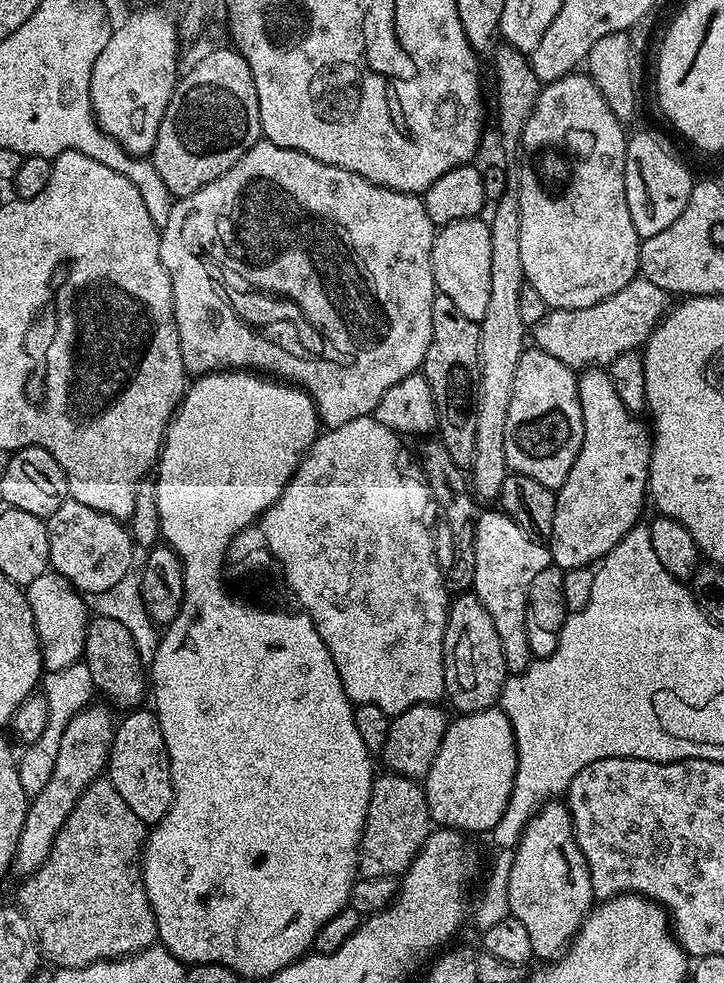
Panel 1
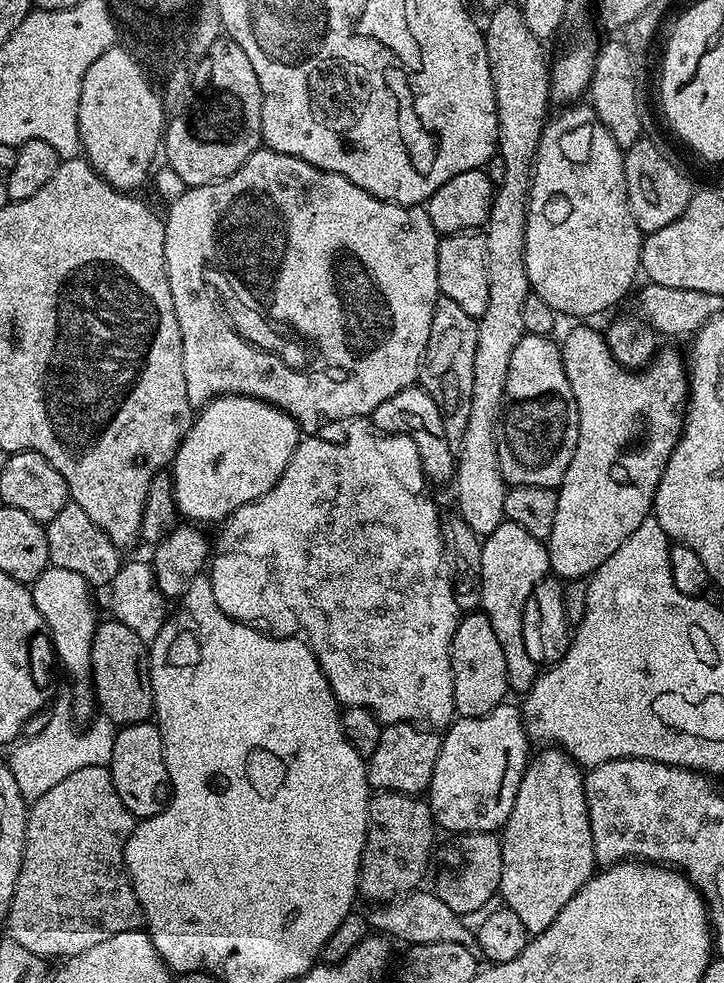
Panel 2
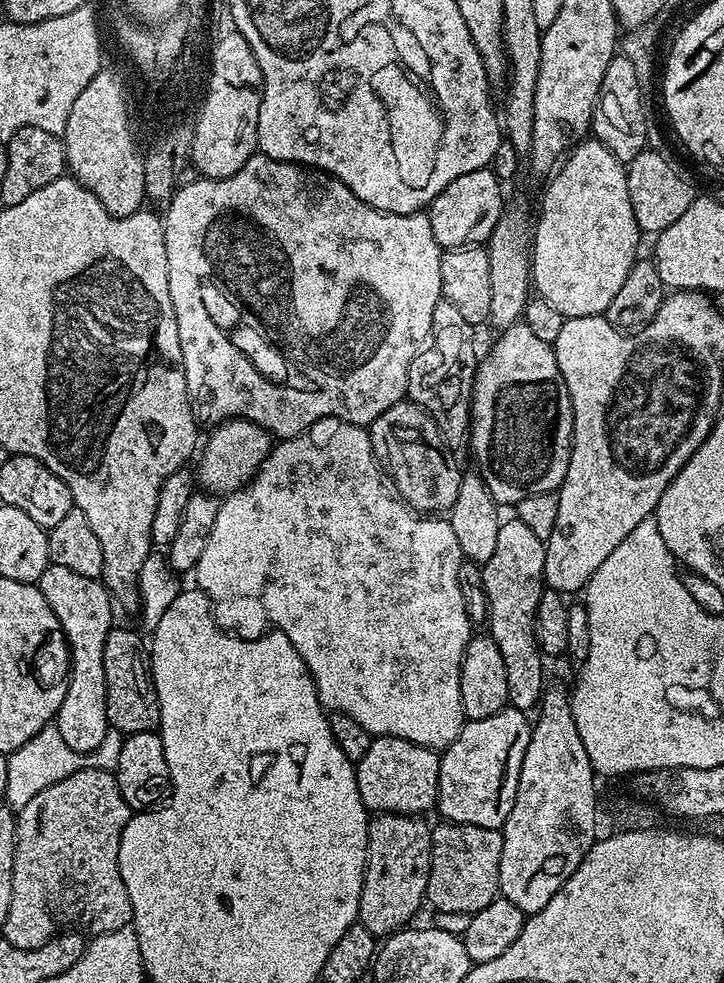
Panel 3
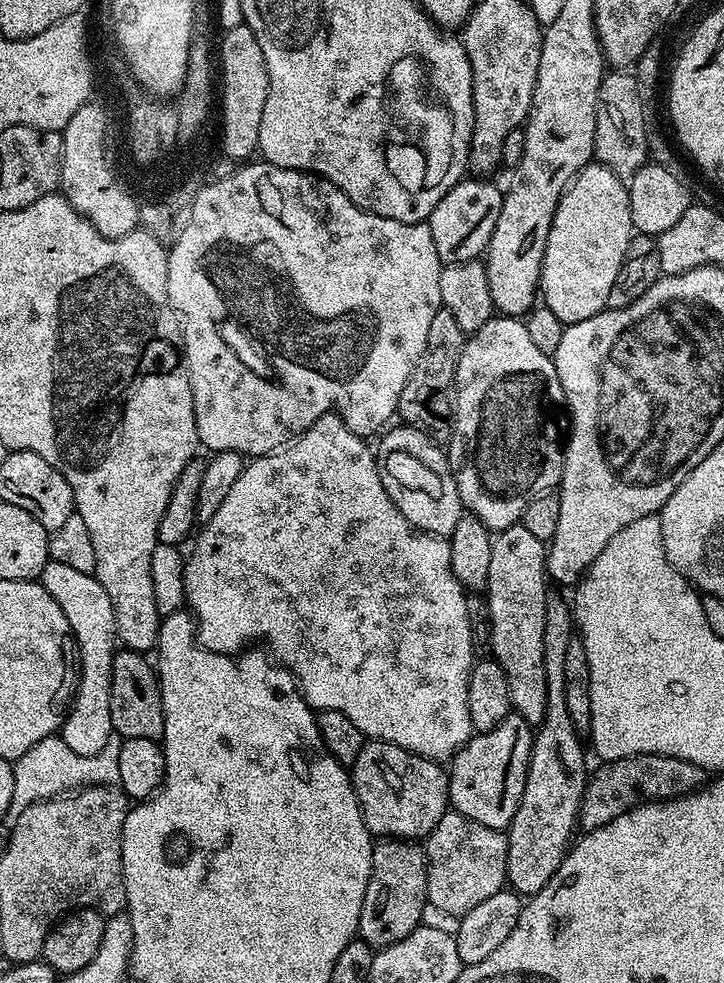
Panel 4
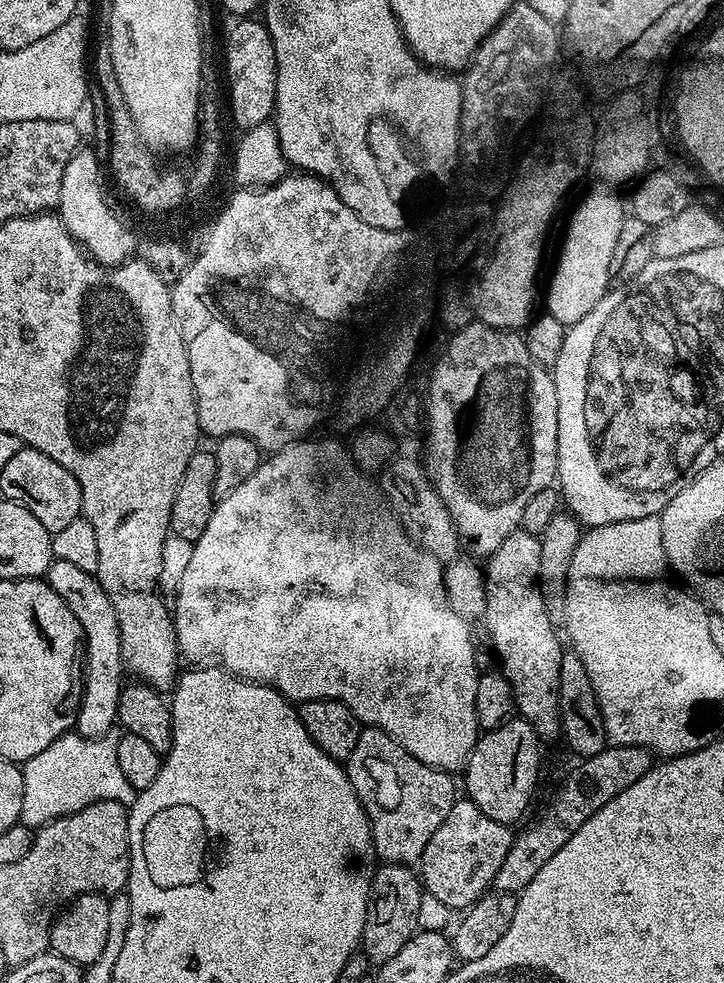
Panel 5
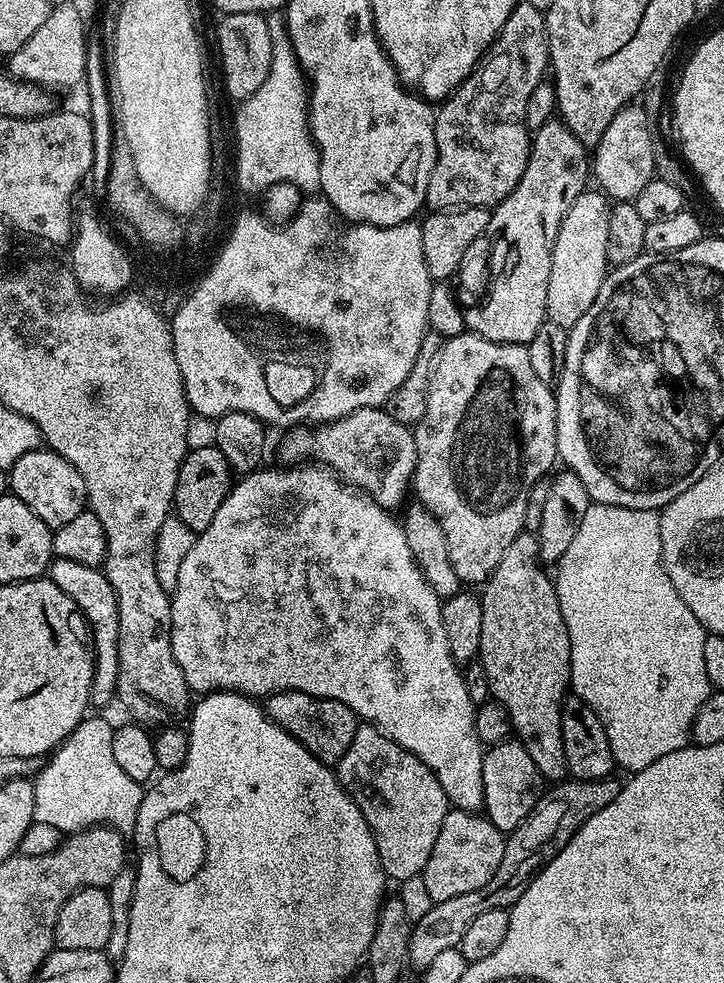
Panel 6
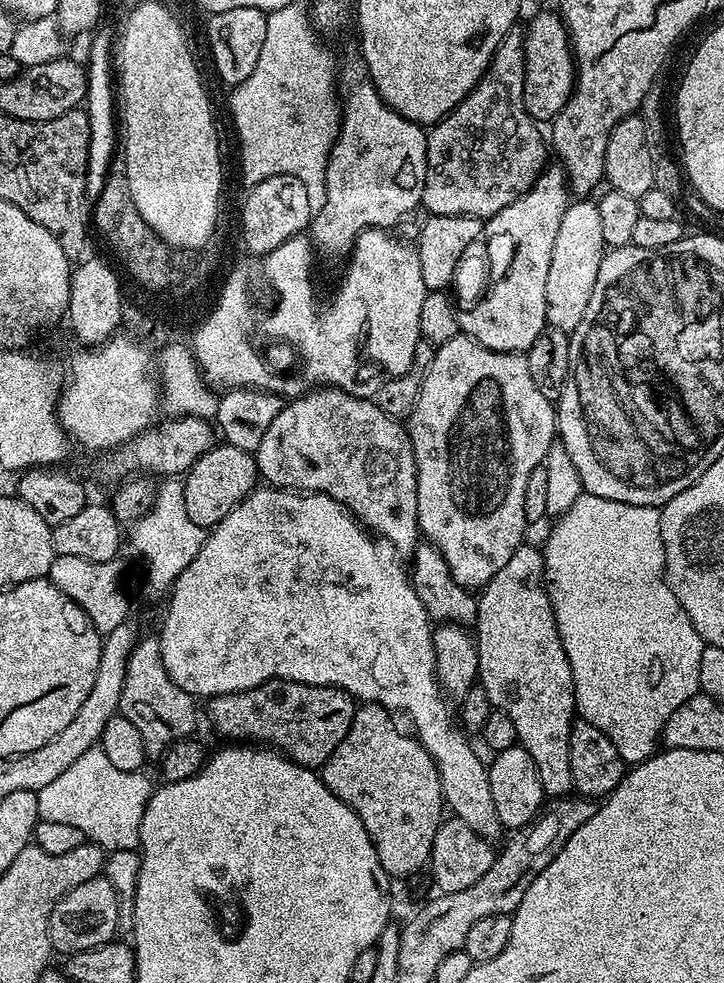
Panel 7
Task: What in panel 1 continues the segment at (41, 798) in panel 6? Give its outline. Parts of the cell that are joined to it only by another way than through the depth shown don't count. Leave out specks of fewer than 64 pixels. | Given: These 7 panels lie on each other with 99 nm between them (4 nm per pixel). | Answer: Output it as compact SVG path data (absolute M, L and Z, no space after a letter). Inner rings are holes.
M83 662L71 664L62 670L43 673L42 693L49 706L46 730L43 730L42 736L34 743L27 745L23 749L25 752L21 751L18 756L22 790L26 790L29 798L37 796L42 790L42 786L46 786L46 782L50 782L50 774L54 774L54 762L58 762L58 746L62 742L62 734L66 730L66 726L70 726L72 719L83 708L87 708L89 704L93 703L95 692L94 678L90 678L88 665Z

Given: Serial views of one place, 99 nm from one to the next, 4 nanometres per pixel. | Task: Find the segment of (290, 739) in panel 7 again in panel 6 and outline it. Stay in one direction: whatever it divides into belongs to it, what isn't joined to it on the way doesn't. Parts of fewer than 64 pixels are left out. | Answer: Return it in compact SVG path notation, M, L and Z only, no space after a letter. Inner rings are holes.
M274 692L263 701L262 707L274 723L298 738L310 754L326 765L339 764L342 754L350 750L350 742L354 742L358 717L352 713L350 706L337 700L327 700L325 696L311 696L305 692Z

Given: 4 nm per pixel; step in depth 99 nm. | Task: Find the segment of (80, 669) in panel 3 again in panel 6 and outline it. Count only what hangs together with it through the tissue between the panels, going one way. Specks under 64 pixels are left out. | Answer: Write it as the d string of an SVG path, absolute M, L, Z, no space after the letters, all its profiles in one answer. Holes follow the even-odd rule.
M53 559L50 565L50 579L58 585L78 606L78 610L88 621L92 634L92 699L91 703L108 704L116 696L118 682L118 598L114 588L104 577L100 568L82 566L82 562Z

